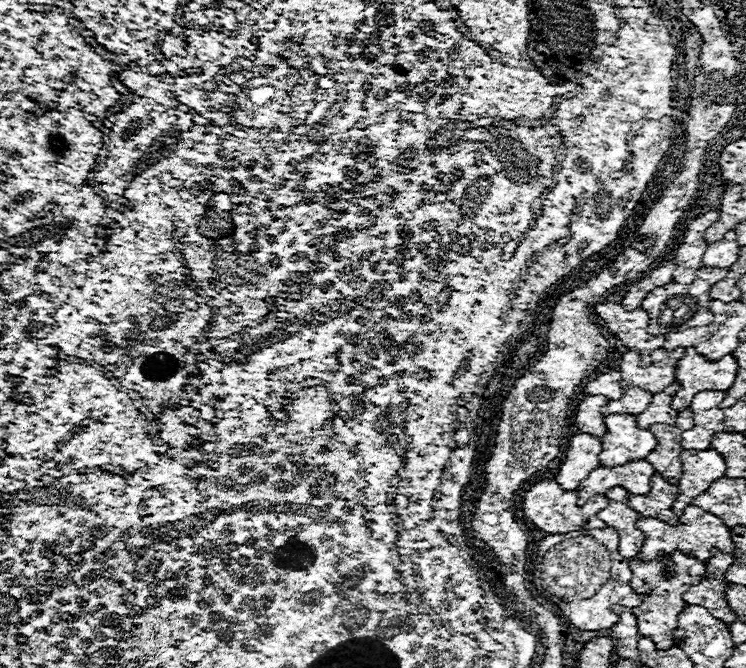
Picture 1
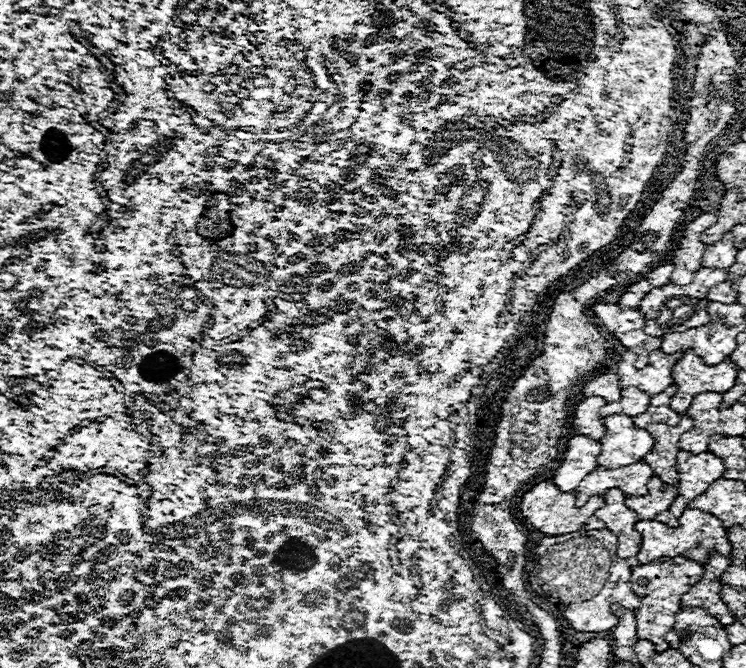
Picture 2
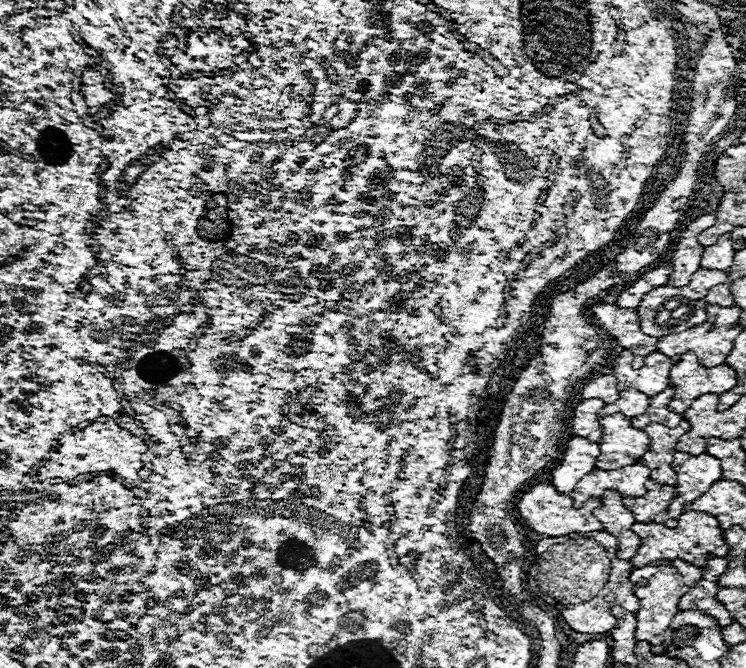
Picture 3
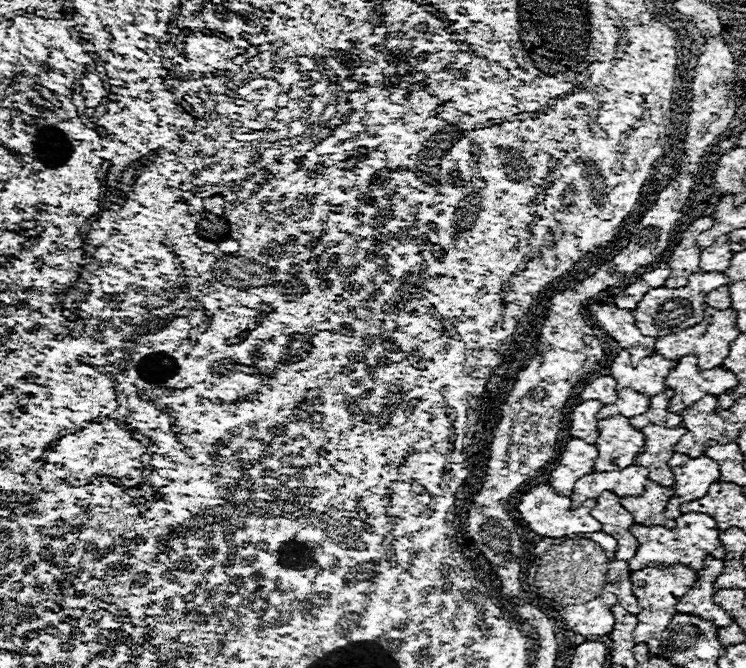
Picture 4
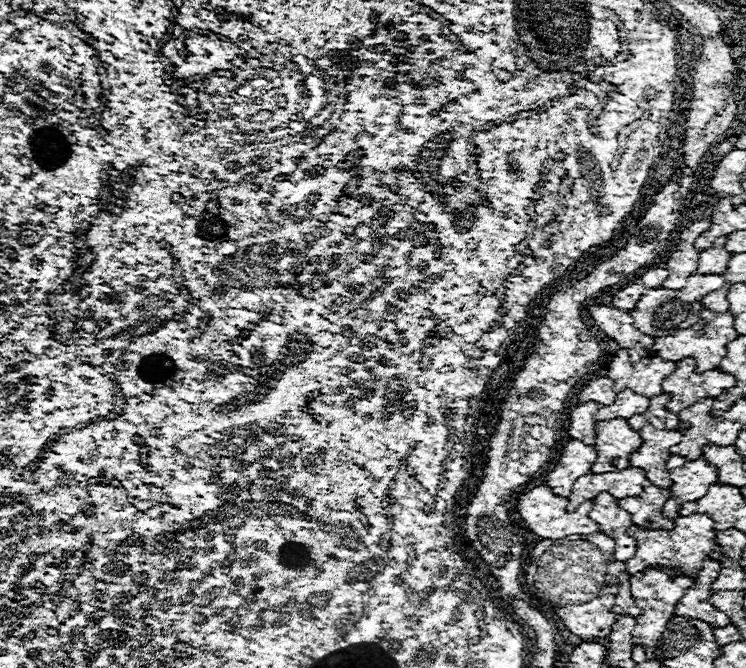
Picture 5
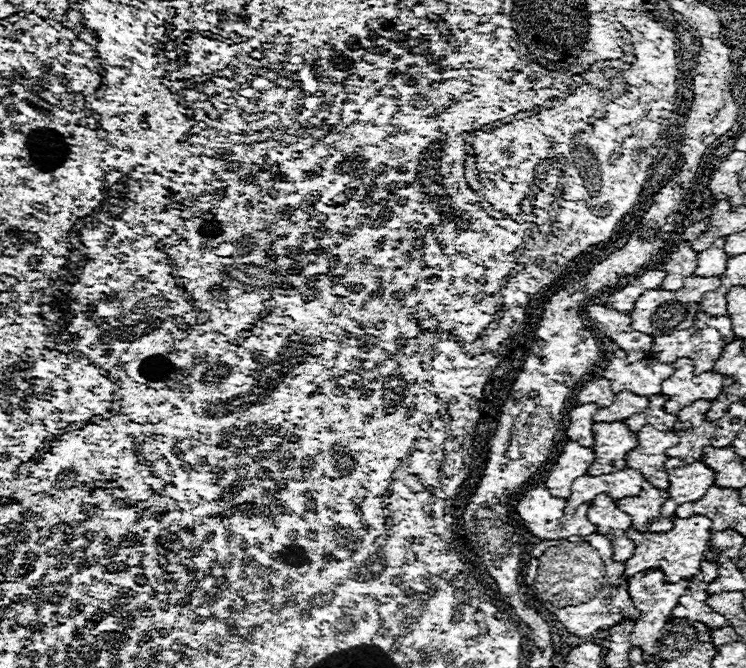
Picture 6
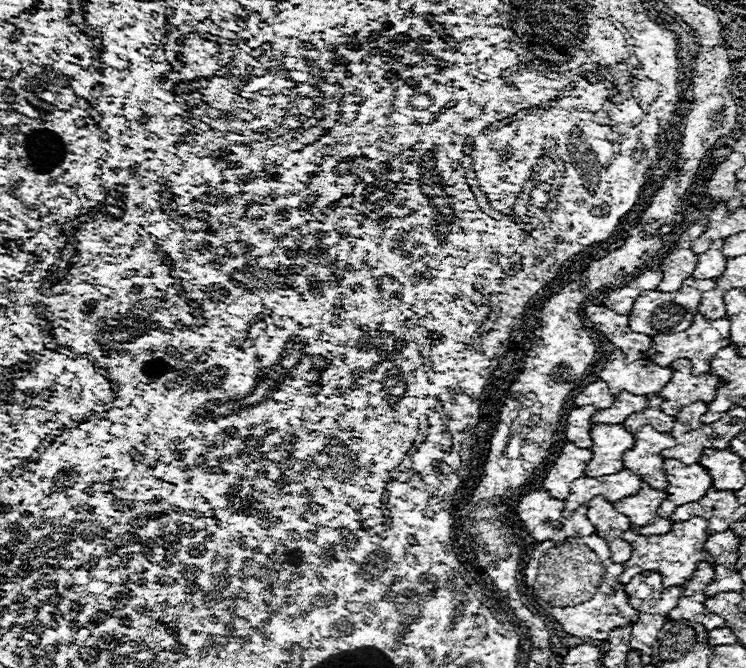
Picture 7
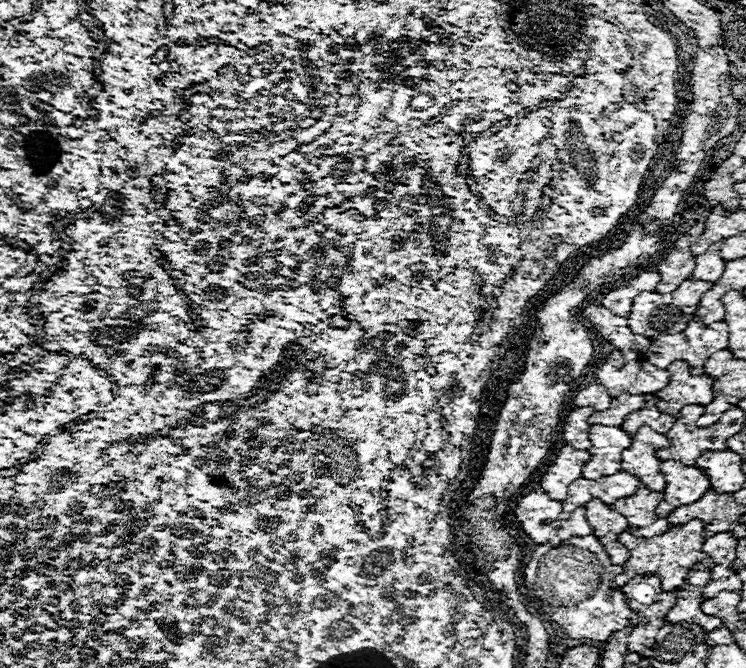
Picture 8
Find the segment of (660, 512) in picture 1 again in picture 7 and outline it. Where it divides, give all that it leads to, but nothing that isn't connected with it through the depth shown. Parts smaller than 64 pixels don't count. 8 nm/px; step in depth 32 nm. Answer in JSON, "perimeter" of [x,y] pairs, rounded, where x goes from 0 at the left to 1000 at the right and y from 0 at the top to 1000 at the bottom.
{"perimeter":[[[861,728],[858,740],[834,746],[831,751],[823,751],[826,763],[831,763],[836,772],[845,775],[845,793],[861,802],[877,802],[890,799],[901,790],[901,781],[882,772],[882,757],[893,746],[890,737],[874,734],[871,728]]]}

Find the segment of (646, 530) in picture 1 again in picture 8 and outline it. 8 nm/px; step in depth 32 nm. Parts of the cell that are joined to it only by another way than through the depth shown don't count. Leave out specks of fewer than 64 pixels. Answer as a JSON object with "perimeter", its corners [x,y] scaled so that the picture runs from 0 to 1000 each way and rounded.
{"perimeter":[[[928,778],[928,781],[920,781],[920,784],[903,787],[893,799],[877,802],[877,805],[855,805],[855,802],[847,802],[845,796],[831,799],[831,811],[836,817],[842,817],[845,835],[842,835],[842,841],[834,844],[836,856],[820,871],[820,883],[834,880],[853,859],[882,862],[887,883],[903,883],[903,880],[909,880],[917,871],[920,859],[928,853],[930,844],[944,844],[946,850],[954,850],[957,847],[954,835],[949,835],[941,826],[941,814],[944,814],[941,793],[944,793],[944,784],[938,778]]]}

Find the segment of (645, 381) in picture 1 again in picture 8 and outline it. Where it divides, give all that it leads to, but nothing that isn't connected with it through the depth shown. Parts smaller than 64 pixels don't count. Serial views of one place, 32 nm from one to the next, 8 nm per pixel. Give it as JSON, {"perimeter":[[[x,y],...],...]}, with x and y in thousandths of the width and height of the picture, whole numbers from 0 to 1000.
{"perimeter":[[[826,524],[799,557],[799,575],[807,575],[820,596],[826,596],[831,587],[877,590],[895,575],[895,566],[895,554],[882,554],[866,539],[836,542],[834,530]]]}

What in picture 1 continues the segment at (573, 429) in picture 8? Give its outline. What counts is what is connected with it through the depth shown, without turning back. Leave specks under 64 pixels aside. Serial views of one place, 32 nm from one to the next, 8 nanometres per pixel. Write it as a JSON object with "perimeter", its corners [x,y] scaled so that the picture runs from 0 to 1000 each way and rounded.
{"perimeter":[[[788,593],[775,605],[772,614],[772,641],[786,650],[796,650],[796,656],[804,656],[812,650],[810,623],[804,620],[804,611],[812,608],[815,596],[810,593]]]}

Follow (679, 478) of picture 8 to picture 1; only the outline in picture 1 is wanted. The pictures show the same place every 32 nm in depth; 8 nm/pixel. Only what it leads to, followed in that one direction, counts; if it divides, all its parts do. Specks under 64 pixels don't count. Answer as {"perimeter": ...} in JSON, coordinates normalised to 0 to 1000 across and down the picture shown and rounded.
{"perimeter":[[[914,674],[912,689],[914,713],[909,725],[909,746],[901,754],[901,766],[906,772],[914,772],[917,760],[973,707],[973,692],[960,674]]]}

